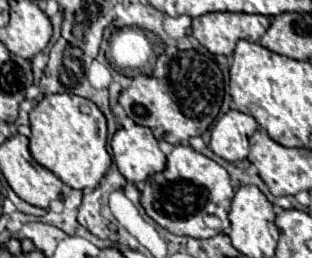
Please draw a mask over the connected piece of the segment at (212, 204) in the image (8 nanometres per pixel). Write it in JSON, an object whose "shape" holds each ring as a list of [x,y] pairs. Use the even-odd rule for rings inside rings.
{"shape":[[[175,145],[173,151],[167,155],[165,171],[151,175],[141,185],[139,201],[145,213],[169,233],[185,235],[193,239],[205,239],[217,233],[225,233],[229,229],[227,213],[231,207],[231,199],[233,199],[231,179],[221,165],[217,165],[213,159],[205,157],[203,153],[193,151],[189,145]],[[205,215],[219,217],[221,225],[217,229],[207,227],[203,221]]]}

